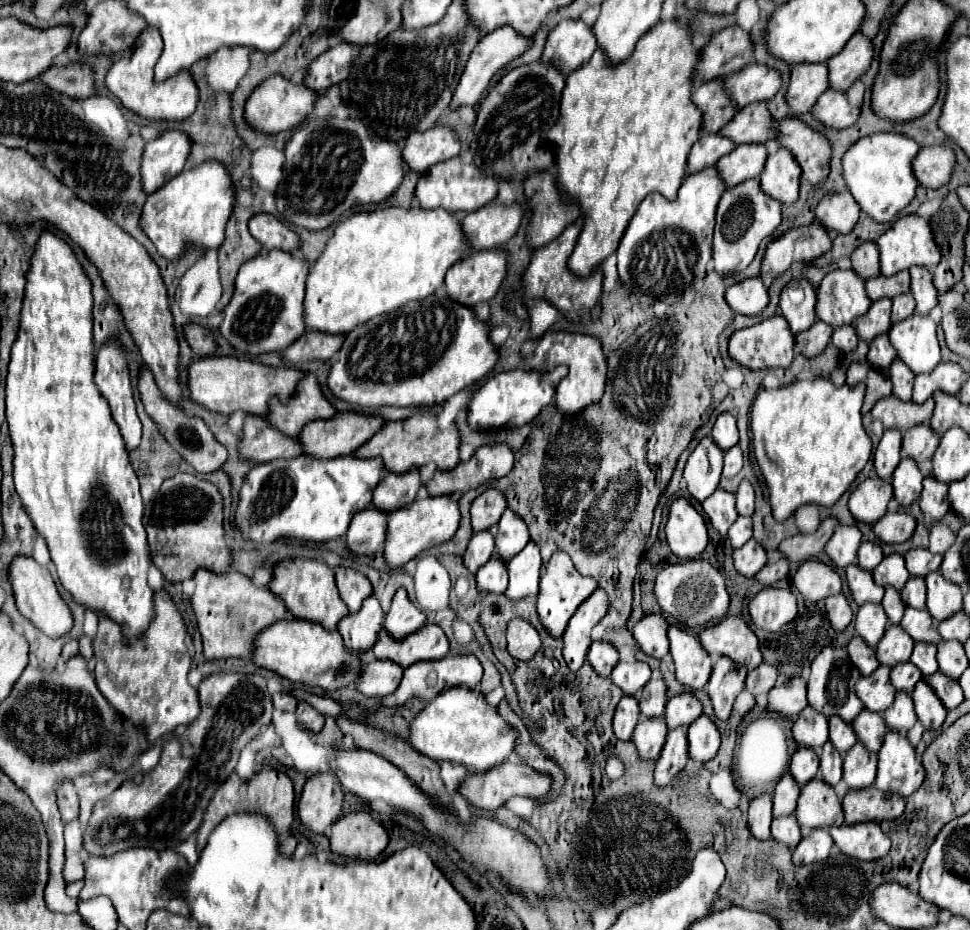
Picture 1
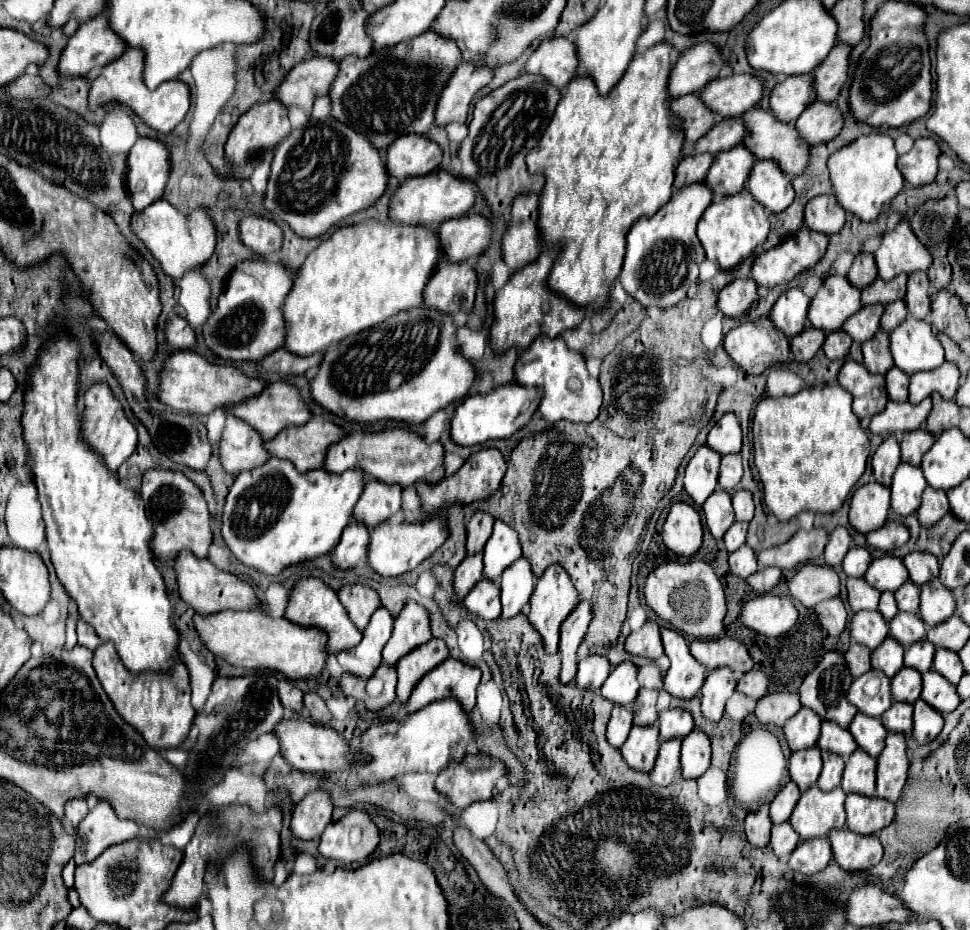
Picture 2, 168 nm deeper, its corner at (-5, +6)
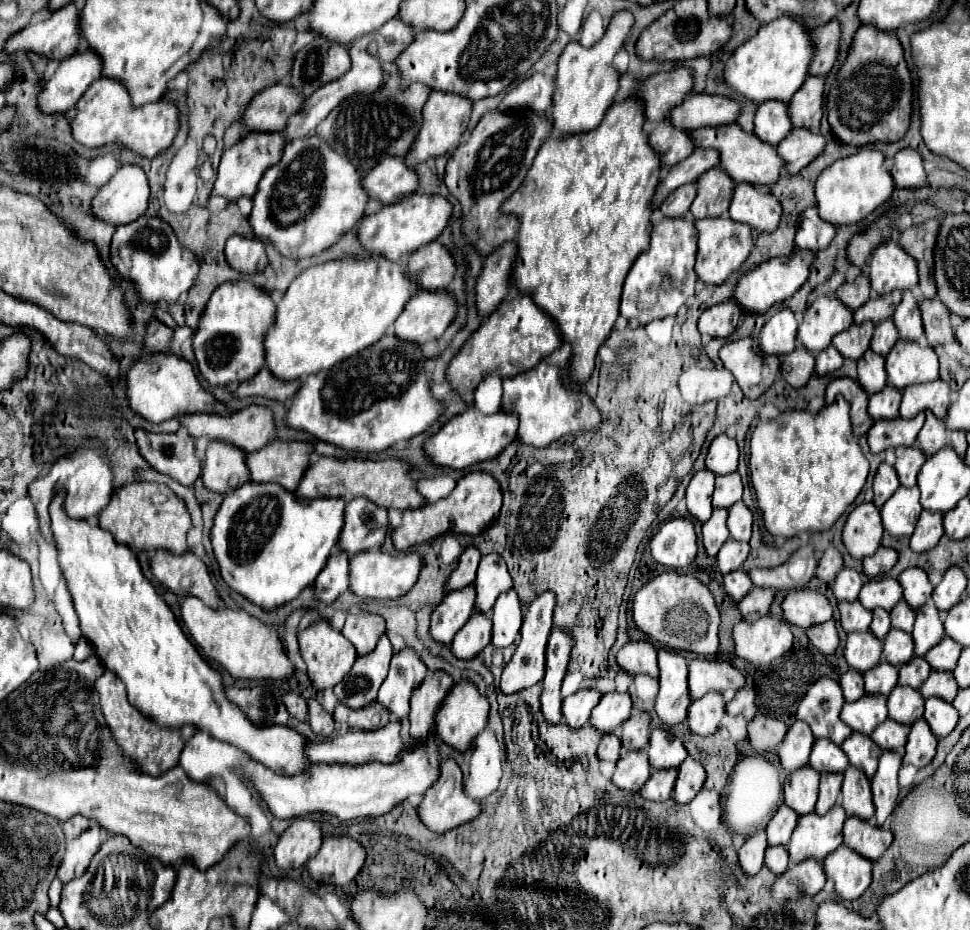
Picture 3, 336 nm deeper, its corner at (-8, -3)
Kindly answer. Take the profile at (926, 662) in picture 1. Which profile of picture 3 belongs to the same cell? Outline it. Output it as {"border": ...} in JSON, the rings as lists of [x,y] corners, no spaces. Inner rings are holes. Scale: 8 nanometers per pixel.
{"border":[[[913,657],[909,663],[901,665],[899,669],[899,683],[897,685],[907,685],[913,689],[919,689],[923,685],[923,681],[929,677],[931,669],[929,665],[925,665],[923,657]]]}

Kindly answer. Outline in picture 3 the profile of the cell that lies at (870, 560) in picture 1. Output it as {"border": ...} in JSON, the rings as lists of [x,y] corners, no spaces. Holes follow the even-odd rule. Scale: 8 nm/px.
{"border":[[[845,567],[845,569],[841,569],[841,571],[837,573],[837,577],[833,579],[831,591],[833,591],[833,597],[835,597],[837,603],[841,603],[841,601],[849,601],[849,603],[851,603],[851,601],[857,599],[861,585],[863,585],[861,573],[855,571],[855,569],[847,569],[847,567]]]}

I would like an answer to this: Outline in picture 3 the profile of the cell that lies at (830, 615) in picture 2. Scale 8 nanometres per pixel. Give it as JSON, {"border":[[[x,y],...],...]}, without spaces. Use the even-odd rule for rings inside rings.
{"border":[[[829,619],[821,625],[813,625],[807,629],[807,637],[809,641],[825,655],[829,653],[835,653],[837,645],[839,645],[839,635],[837,635],[837,629],[835,629],[835,621]]]}

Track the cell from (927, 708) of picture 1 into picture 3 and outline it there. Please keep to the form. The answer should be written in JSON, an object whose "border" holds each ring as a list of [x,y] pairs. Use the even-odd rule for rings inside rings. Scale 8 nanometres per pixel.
{"border":[[[925,719],[917,721],[917,725],[911,725],[907,737],[903,765],[915,765],[917,769],[925,767],[935,755],[935,747],[937,739],[933,739],[933,733],[929,733],[929,725],[925,725]]]}

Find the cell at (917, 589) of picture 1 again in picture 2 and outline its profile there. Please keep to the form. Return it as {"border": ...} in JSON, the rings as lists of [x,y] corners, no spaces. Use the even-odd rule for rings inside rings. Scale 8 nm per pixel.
{"border":[[[908,580],[906,584],[902,584],[902,588],[898,588],[894,592],[898,608],[904,612],[918,612],[920,610],[920,586],[914,584],[912,580]]]}

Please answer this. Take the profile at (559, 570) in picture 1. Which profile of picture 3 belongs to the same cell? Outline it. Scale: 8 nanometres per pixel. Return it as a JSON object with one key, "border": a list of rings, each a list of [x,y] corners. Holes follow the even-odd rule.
{"border":[[[545,591],[543,595],[539,595],[529,609],[523,615],[523,627],[521,627],[521,639],[519,645],[513,653],[513,659],[507,663],[503,677],[501,677],[501,691],[511,695],[511,693],[519,693],[523,689],[533,687],[535,683],[541,681],[541,677],[545,675],[545,645],[551,633],[551,617],[553,617],[553,609],[555,609],[555,595]]]}

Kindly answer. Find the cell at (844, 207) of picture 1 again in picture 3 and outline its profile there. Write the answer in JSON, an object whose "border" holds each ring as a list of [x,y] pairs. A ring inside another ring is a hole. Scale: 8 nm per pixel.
{"border":[[[809,207],[801,213],[801,221],[795,235],[795,247],[797,249],[809,249],[819,251],[829,245],[829,241],[835,237],[835,227],[827,221],[821,221],[815,207]]]}

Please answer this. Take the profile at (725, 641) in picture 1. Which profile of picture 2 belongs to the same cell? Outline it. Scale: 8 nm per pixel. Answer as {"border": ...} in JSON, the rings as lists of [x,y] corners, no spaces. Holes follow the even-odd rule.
{"border":[[[722,636],[718,640],[694,640],[690,644],[690,652],[708,670],[728,666],[736,674],[744,674],[754,668],[754,660],[746,644],[736,636]]]}

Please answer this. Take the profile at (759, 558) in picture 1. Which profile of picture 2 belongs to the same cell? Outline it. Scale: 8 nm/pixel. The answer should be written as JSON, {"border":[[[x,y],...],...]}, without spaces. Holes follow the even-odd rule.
{"border":[[[744,544],[736,552],[732,552],[728,562],[730,562],[730,570],[740,578],[748,578],[750,574],[754,574],[758,570],[756,552],[752,552],[748,544]]]}

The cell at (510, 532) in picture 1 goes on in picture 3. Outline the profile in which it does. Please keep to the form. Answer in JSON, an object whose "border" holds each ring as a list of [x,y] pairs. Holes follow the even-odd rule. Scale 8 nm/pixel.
{"border":[[[495,553],[481,557],[479,569],[477,569],[477,579],[475,579],[475,611],[477,613],[487,613],[491,611],[495,599],[501,593],[507,593],[511,589],[511,577],[509,571],[505,569],[505,561],[497,557]]]}

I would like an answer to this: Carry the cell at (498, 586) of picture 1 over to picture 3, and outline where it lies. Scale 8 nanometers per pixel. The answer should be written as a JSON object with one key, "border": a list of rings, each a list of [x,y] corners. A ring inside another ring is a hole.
{"border":[[[473,613],[471,619],[463,625],[463,629],[453,639],[451,651],[457,659],[469,661],[469,659],[475,659],[489,643],[491,643],[489,617],[487,615],[477,617],[477,613]]]}

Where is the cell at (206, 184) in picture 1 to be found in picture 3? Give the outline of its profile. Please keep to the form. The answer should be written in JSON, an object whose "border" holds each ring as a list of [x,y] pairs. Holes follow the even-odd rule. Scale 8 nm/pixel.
{"border":[[[145,215],[129,225],[117,227],[111,239],[109,257],[117,273],[123,279],[135,283],[139,301],[153,305],[157,305],[159,301],[179,301],[189,291],[189,287],[193,287],[199,269],[197,257],[193,257],[193,253],[189,253],[187,249],[181,249],[173,229],[169,229],[169,225],[165,225],[161,219]]]}

